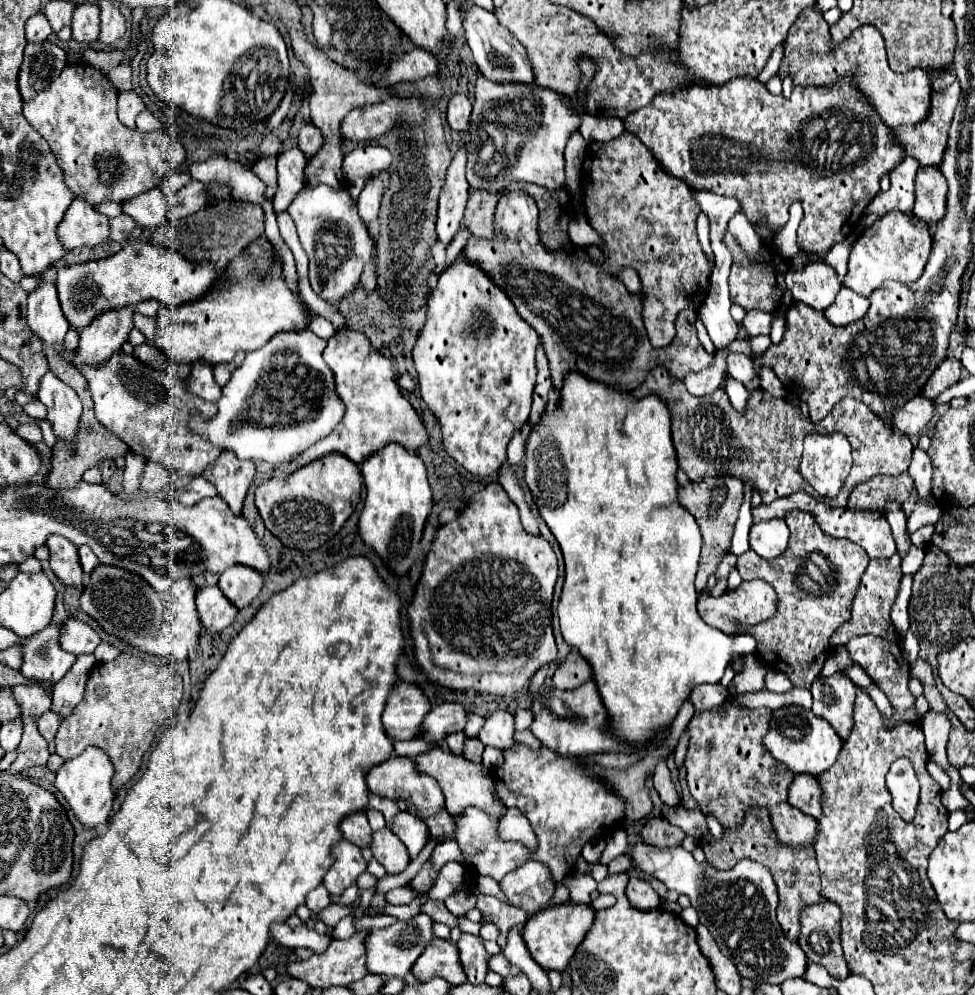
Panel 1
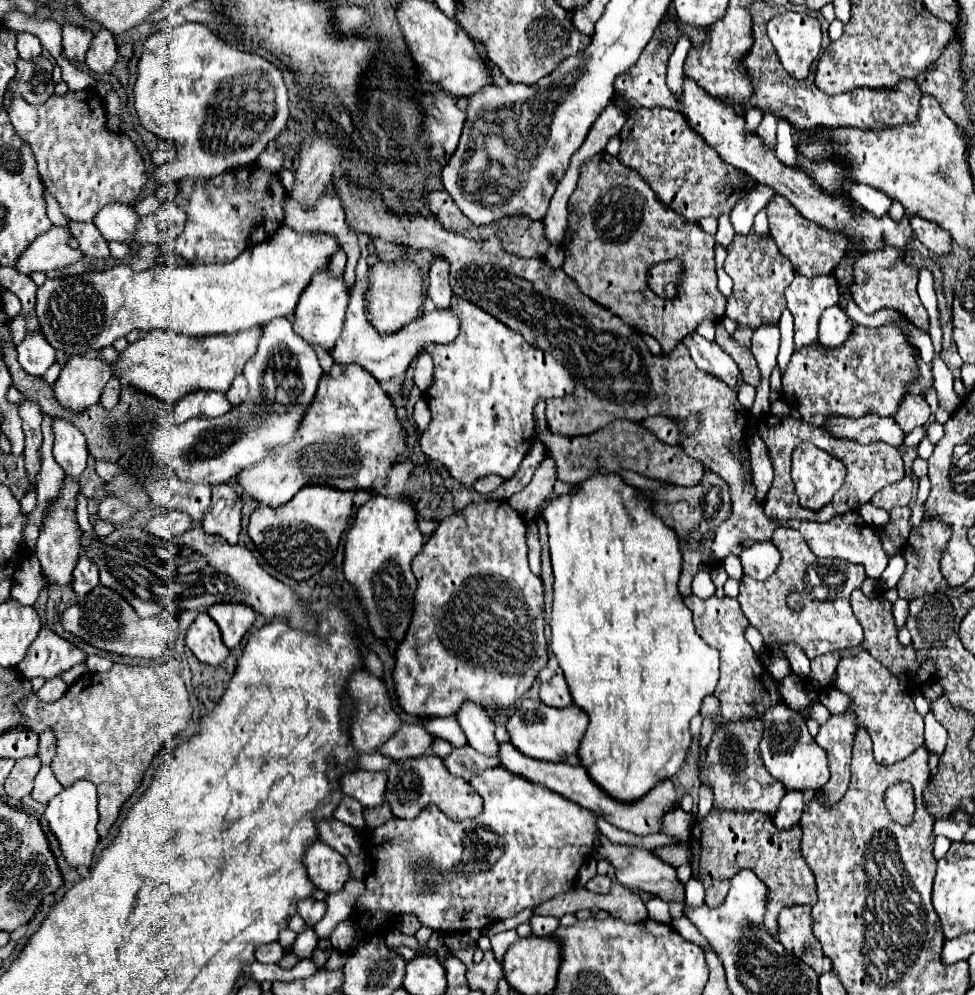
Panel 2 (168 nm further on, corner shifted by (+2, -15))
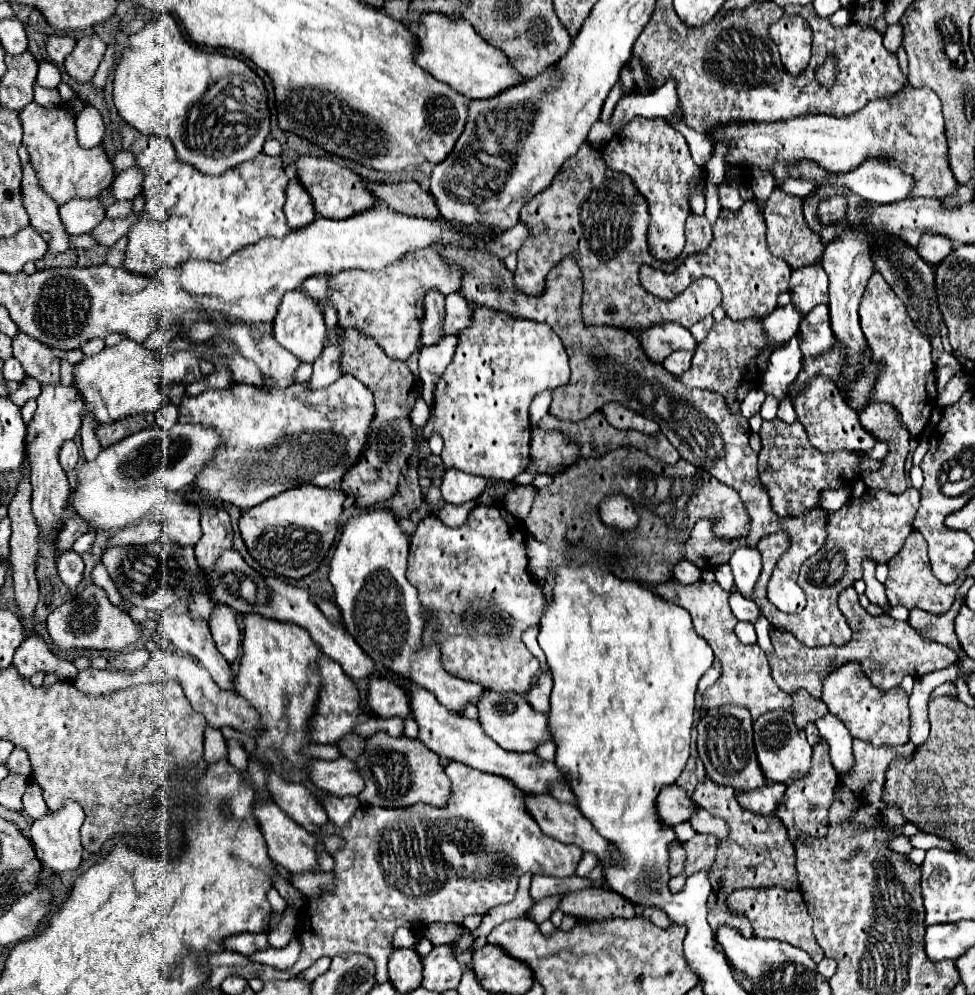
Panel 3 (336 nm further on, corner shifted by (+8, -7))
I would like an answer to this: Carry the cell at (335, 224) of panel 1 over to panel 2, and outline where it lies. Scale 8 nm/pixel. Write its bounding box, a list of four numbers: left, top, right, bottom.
[294,264,350,350]

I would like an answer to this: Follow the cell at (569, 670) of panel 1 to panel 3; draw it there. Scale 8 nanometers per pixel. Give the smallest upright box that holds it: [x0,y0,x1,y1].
[526,672,552,712]

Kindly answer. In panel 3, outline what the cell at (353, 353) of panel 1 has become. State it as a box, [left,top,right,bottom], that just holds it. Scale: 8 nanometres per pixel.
[178,376,372,510]

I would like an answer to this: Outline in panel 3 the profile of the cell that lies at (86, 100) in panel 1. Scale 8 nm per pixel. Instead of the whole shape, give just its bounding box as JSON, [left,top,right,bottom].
[20,102,114,204]

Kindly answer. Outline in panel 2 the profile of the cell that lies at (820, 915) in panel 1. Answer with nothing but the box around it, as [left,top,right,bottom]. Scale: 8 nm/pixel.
[778,906,832,976]

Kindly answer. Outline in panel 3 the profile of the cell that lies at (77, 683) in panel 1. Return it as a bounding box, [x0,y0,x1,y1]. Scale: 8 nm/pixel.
[6,748,30,776]

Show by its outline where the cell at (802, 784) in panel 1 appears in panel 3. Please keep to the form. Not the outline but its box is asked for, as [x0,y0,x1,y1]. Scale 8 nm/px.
[736,784,784,816]

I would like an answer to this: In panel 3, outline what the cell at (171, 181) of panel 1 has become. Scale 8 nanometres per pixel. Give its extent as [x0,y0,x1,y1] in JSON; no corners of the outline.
[108,200,132,218]

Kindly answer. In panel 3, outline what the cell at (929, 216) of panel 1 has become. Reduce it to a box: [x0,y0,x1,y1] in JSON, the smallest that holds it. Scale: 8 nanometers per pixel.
[916,234,954,266]

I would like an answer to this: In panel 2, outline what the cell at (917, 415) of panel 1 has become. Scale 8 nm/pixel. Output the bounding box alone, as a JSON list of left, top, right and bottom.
[826,414,906,448]

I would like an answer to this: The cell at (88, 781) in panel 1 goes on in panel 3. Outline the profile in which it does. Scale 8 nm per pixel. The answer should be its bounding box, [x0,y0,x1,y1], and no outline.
[32,802,84,874]

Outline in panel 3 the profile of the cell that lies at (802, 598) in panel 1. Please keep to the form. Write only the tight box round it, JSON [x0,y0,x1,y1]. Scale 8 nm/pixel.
[754,488,920,646]

